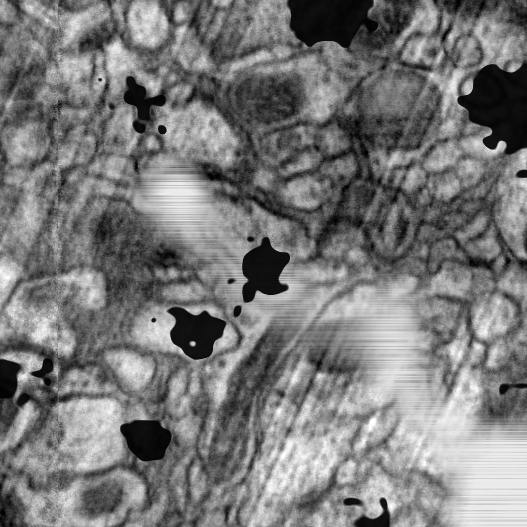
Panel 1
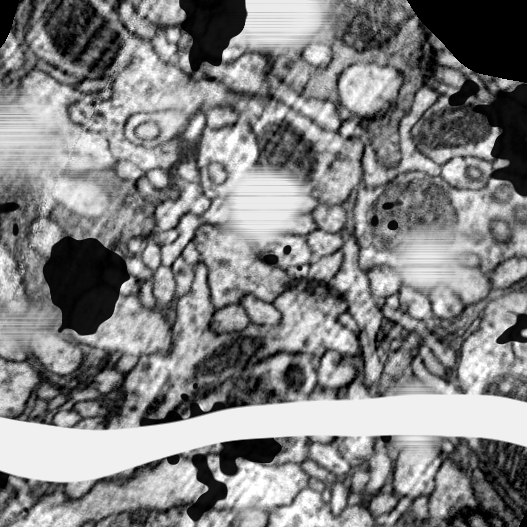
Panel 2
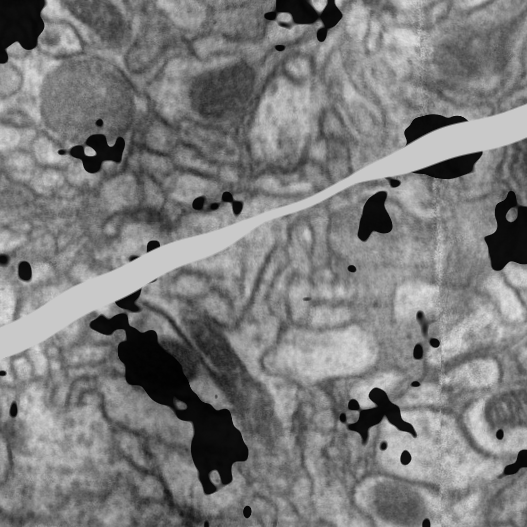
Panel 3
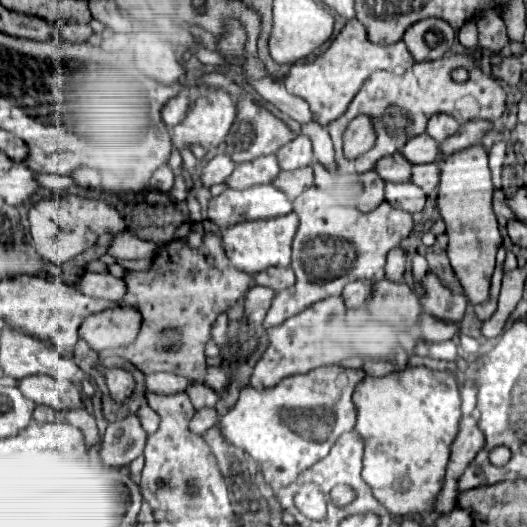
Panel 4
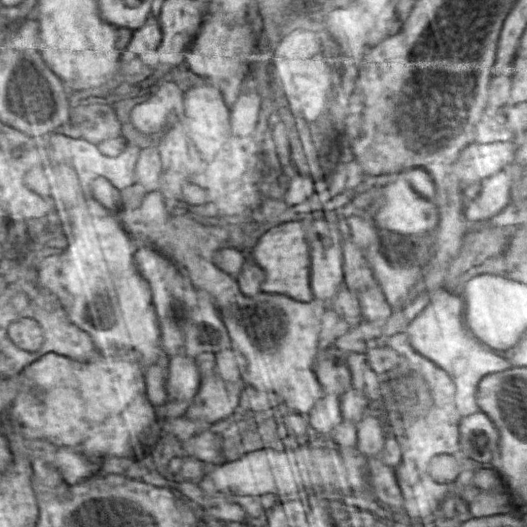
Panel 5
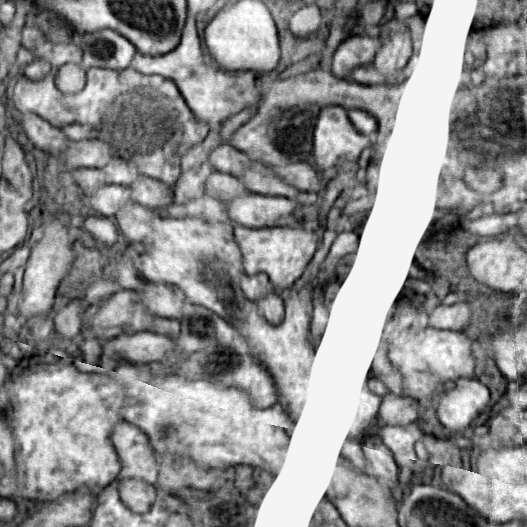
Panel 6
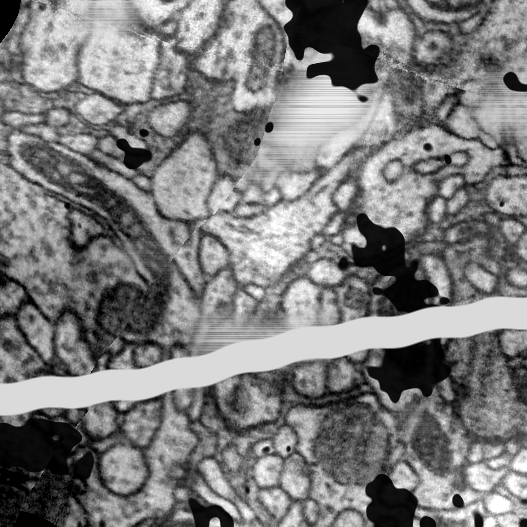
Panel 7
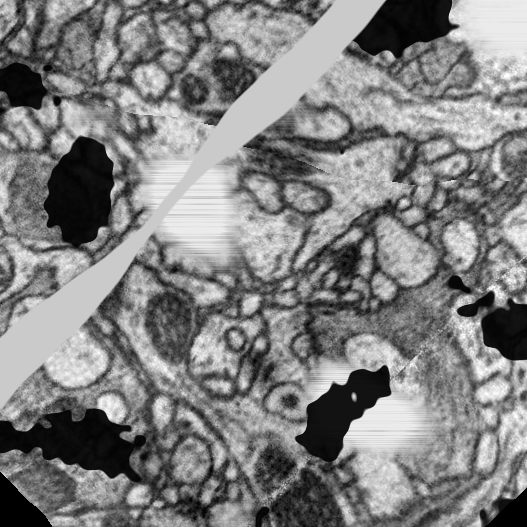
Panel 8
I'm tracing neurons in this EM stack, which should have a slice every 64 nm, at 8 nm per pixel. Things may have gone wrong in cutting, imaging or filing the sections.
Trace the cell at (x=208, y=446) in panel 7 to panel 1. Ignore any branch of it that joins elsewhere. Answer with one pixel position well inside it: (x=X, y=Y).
(x=445, y=249)

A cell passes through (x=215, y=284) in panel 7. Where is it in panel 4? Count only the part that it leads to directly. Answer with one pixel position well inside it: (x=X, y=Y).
(x=278, y=279)

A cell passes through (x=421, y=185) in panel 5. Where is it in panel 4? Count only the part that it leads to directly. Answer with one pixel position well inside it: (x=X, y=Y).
(x=177, y=108)

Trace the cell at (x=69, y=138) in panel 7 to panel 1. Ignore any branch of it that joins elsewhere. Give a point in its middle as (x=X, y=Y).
(x=186, y=430)

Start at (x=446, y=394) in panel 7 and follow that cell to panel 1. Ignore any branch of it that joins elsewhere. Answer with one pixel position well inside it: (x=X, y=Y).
(x=285, y=52)

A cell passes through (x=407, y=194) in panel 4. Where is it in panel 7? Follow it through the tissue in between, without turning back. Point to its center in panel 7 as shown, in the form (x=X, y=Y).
(x=265, y=470)

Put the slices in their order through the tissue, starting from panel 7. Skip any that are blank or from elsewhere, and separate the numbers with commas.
7, 1, 3, 2, 8, 6, 5, 4

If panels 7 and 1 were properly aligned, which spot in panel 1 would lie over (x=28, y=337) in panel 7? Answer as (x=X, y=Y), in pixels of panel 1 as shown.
(x=390, y=431)

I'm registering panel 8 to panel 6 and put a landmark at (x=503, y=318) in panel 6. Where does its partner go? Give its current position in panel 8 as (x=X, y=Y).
(x=424, y=330)

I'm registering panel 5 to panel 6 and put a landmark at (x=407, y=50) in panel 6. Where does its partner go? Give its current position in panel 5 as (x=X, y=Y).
(x=498, y=145)

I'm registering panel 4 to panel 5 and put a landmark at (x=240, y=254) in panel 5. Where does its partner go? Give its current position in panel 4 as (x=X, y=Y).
(x=255, y=287)

